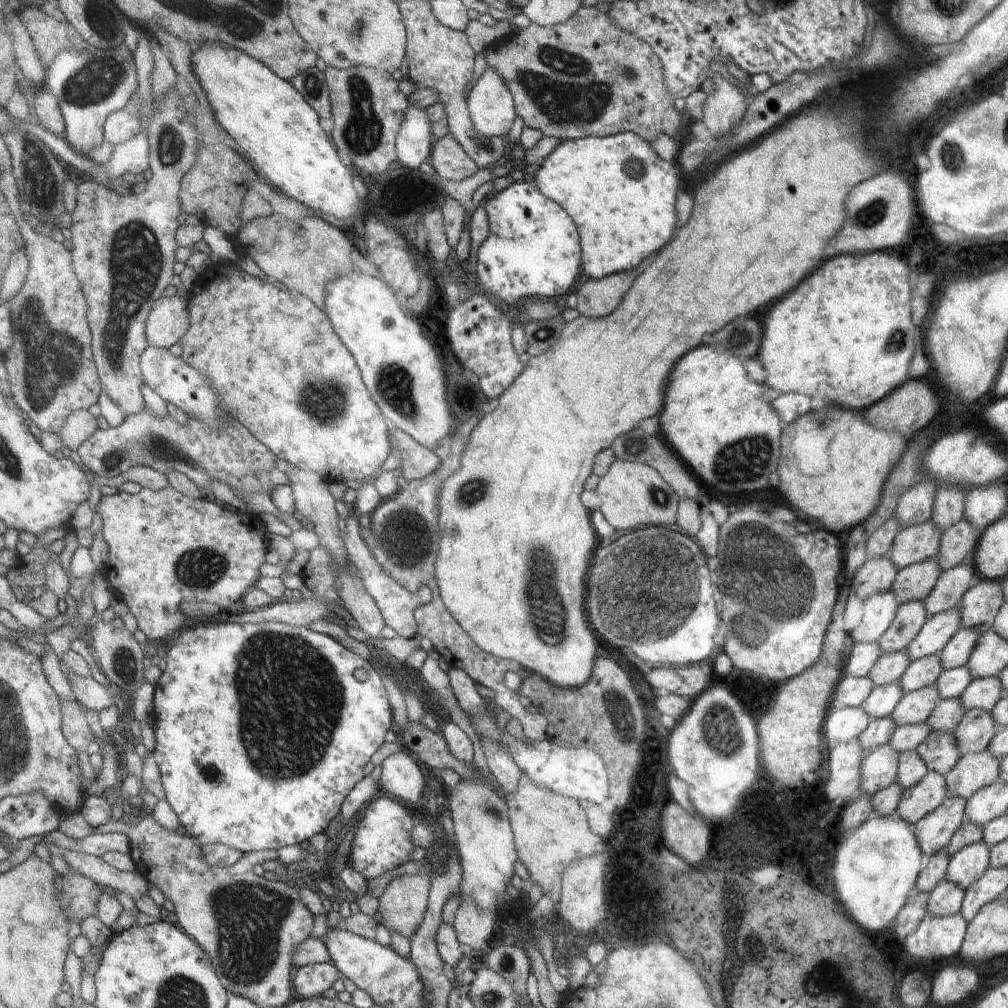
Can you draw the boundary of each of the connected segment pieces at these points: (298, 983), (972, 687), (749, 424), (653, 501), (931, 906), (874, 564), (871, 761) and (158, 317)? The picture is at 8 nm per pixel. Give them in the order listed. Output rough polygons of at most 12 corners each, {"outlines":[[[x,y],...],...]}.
{"outlines":[[[317,963],[299,969],[294,992],[312,999],[333,988],[343,973]],[[996,678],[972,680],[958,700],[964,712],[990,712],[1006,694]],[[737,356],[674,372],[661,432],[708,486],[764,490],[780,416]],[[617,460],[601,512],[618,530],[678,523],[681,494],[649,464]],[[944,878],[929,894],[927,913],[961,911],[965,891]],[[889,554],[870,558],[853,578],[852,591],[866,602],[891,590],[896,566]],[[890,742],[861,763],[860,795],[897,780],[899,754]],[[190,295],[160,298],[150,316],[151,347],[170,349],[188,335]]]}

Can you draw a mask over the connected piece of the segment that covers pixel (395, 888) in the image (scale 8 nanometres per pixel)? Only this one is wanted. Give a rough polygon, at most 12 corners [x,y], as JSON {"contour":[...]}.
{"contour":[[428,871],[394,878],[383,924],[413,939],[426,919]]}

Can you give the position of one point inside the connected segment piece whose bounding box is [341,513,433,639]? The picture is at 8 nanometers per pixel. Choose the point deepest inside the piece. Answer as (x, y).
(398, 605)

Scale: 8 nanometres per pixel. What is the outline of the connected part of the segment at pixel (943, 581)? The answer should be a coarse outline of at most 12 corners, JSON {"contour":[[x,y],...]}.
{"contour":[[972,560],[940,573],[926,616],[954,610],[977,581]]}

